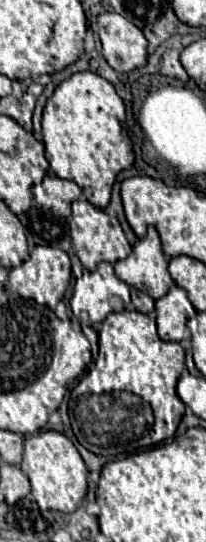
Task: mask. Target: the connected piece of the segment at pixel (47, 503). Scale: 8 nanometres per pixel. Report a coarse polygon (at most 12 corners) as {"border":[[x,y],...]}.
{"border":[[60,432],[28,436],[20,468],[42,510],[74,512],[86,464]]}

